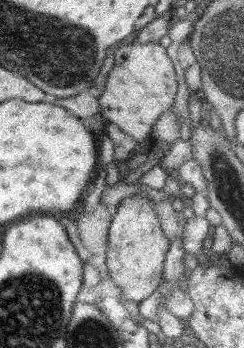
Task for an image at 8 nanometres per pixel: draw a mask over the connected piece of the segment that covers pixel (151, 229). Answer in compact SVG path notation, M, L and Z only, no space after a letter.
M136 194L122 199L110 221L105 251L106 266L111 279L128 300L142 302L157 290L162 279L170 241L164 237L162 224L156 216L154 201Z

